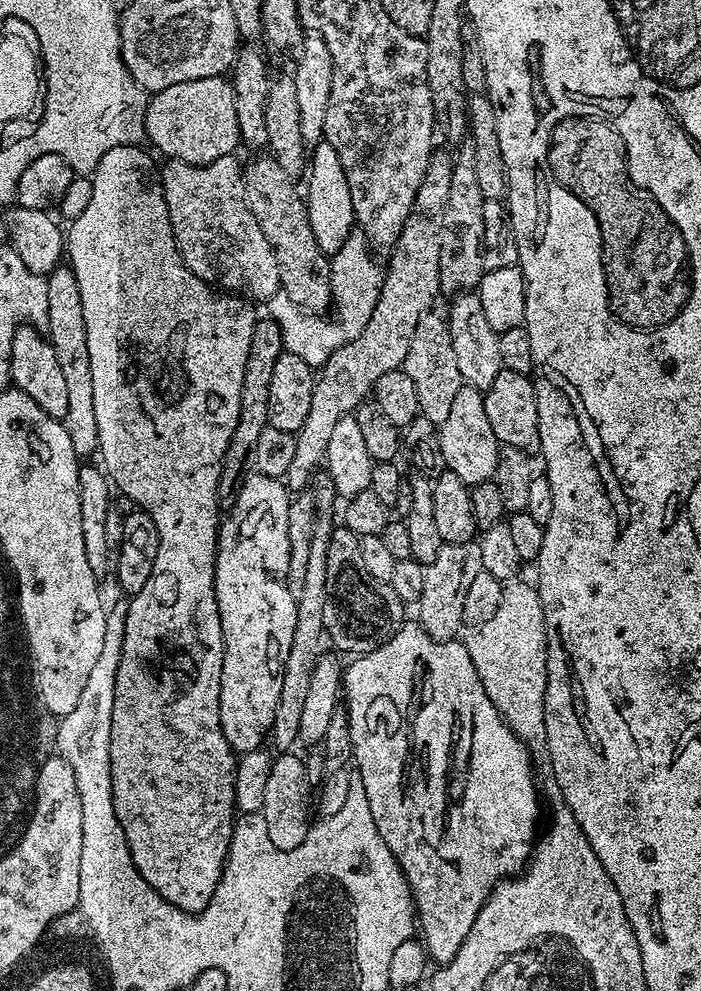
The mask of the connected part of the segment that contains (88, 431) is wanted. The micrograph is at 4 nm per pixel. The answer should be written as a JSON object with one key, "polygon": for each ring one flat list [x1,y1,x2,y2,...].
{"polygon":[[59,266,47,276,47,314,46,343,52,348,54,358,58,361,58,370,66,377,66,414,62,423,66,434,70,434,70,446,78,458,88,456,99,449,98,422,94,419,94,377,90,375,90,350,86,350,86,320,82,318,82,296,78,294,78,278,74,278,71,267]]}

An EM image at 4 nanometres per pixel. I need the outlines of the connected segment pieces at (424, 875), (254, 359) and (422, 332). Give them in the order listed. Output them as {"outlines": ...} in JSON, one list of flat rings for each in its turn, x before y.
{"outlines":[[[401,623,396,633,385,644,378,645,372,652,357,655,353,659,356,661,349,668,347,665,342,700,348,713,354,768,360,773,362,787,366,789,366,802,370,802,374,826,378,826,382,842,390,846,390,854,394,854,398,866,404,872,408,891,412,893,414,916,418,921,422,943,428,949,429,957,437,965,443,966,449,964,456,956,461,942,469,933,470,926,476,921,476,916,492,889,505,878,515,877,524,871,538,836,536,823,540,820,540,800,536,797,536,780,532,777,532,760,528,757,529,745,512,733,508,723,498,714,494,702,490,702,478,678,478,670,474,670,474,662,470,662,470,654,464,643,456,638,435,640,430,634,426,634,426,630,421,628,419,623,411,623]],[[270,318,257,319,254,334,250,334,250,354,246,354,246,374,242,374,238,422,234,426,234,432,230,434,230,444,226,446,226,454,222,458,220,467,216,500,220,503,221,509,227,510,234,506,236,495,240,493,242,482,249,471,255,443,264,426,268,424,270,373,274,368,274,362,283,351,282,334,274,321]],[[433,310,418,318,418,326,410,338,410,350,406,350,406,358,402,371,414,382,414,390,418,394,419,415,430,418,430,422,439,426,446,422,450,414,450,406,462,386,458,374,458,362,454,358,454,346,450,342,450,330,447,319]]]}

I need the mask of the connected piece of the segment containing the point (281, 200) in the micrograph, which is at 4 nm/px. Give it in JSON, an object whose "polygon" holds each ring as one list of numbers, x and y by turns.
{"polygon":[[260,154,257,160,243,165,244,201,248,204,258,230,266,234,270,250,274,250,274,262,278,262,278,278,283,299,296,304,304,314,324,314,332,308,332,283,330,282,329,257,314,242,314,230,310,230,310,218,305,197,296,189,297,181,282,166,278,166,271,154]]}

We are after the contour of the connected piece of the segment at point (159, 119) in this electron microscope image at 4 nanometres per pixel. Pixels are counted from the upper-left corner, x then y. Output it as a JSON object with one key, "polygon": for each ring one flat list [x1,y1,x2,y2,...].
{"polygon":[[211,76,210,78,194,78,190,82,178,82,174,86,166,86,166,90,151,93,148,101,148,108,144,111,144,135,147,143,153,144,158,151,168,160,181,160,187,164,209,164,214,162,214,158,222,158,223,156,231,156,237,149,241,147,240,131,238,130,238,113,234,111,234,90,232,89,231,79,224,76]]}

